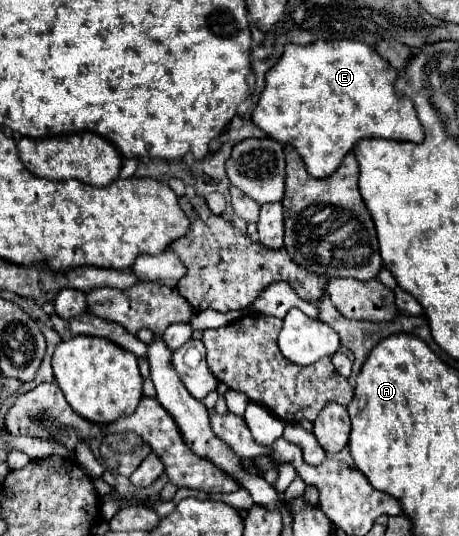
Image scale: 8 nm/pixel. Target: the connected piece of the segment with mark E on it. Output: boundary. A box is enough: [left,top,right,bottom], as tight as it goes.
[251,41,423,179]

